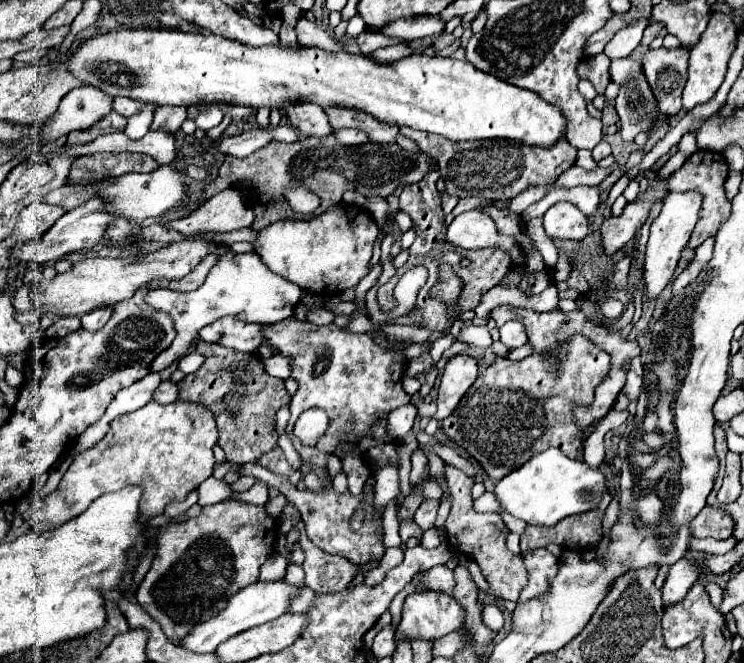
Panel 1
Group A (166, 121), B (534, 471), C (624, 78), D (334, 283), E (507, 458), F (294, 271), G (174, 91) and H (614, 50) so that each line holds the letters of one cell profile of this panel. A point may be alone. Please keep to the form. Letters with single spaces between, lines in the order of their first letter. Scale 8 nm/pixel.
A
B
C
D F
E
G
H

